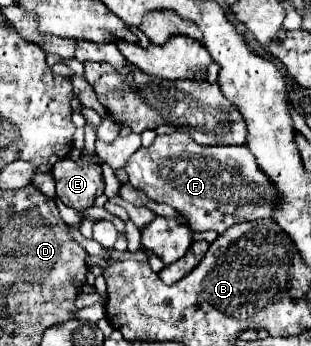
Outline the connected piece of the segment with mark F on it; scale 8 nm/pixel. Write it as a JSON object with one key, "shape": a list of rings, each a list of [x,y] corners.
{"shape":[[[175,132],[169,136],[157,136],[149,148],[139,148],[125,164],[125,170],[133,188],[145,192],[155,202],[173,206],[181,216],[185,216],[193,232],[215,230],[221,234],[239,222],[271,218],[271,212],[275,208],[277,192],[267,176],[257,168],[255,158],[247,146],[201,146],[189,134]]]}

